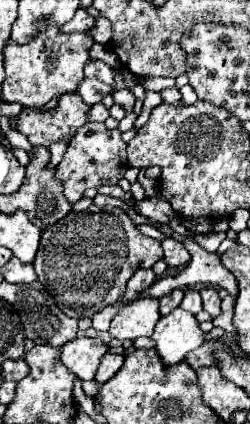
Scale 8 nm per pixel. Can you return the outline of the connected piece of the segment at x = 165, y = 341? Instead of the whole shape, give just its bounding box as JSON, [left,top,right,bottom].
[150,308,204,366]

